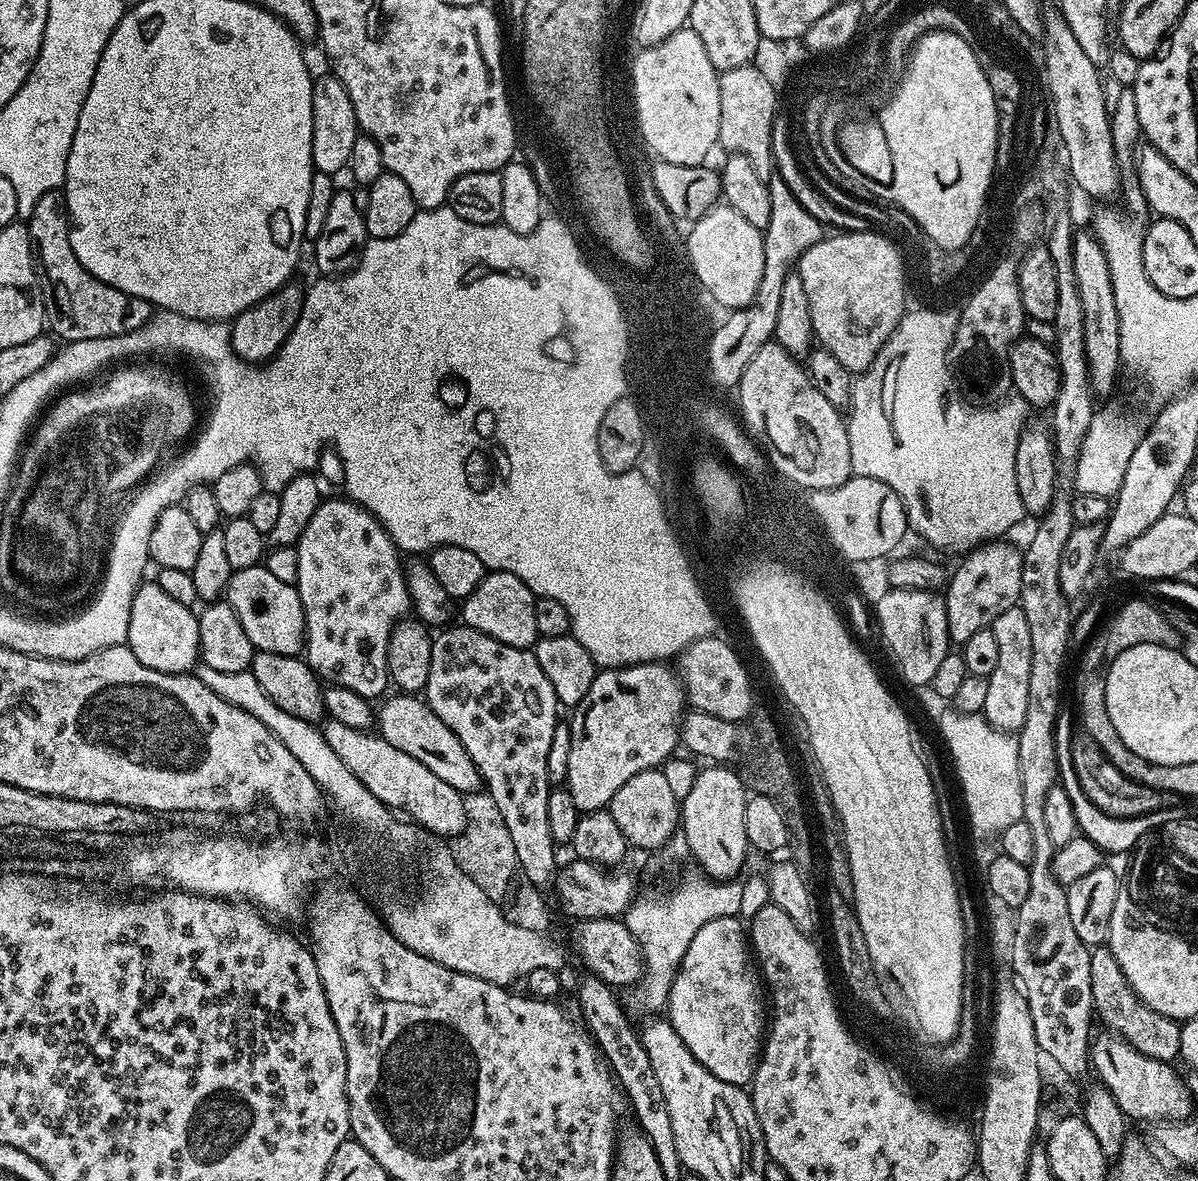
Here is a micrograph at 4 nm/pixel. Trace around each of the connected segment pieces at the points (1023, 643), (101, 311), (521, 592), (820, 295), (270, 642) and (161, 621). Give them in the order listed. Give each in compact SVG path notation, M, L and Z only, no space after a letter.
M1020 606L998 614L991 630L998 645L998 664L987 676L984 690L982 715L990 726L999 732L1019 733L1022 722L1026 722L1026 702L1030 702L1030 666L1034 659L1030 646L1029 623Z
M70 249L72 264L60 264L60 268L50 268L50 276L40 280L40 289L44 292L46 305L46 324L53 328L64 342L78 339L96 339L105 342L111 336L120 336L123 332L135 333L144 327L146 316L136 308L128 308L130 297L122 290L94 278L78 262L74 250Z
M489 571L462 602L462 620L465 625L506 646L531 649L541 631L540 624L536 621L536 604L538 597L528 589L526 582L522 582L522 578L514 578L514 574L505 572Z
M828 234L812 244L800 259L798 271L806 285L815 339L850 373L862 373L872 365L906 311L900 303L900 260L895 254L876 236L833 240Z
M260 564L249 569L233 571L226 603L238 614L238 622L242 622L242 630L246 630L246 638L250 638L253 649L270 654L286 654L300 656L304 643L304 611L302 602L296 593L295 583L275 576L270 569Z
M148 580L136 589L131 603L126 644L148 668L170 674L189 673L199 661L198 620L192 608L182 606L160 586Z

